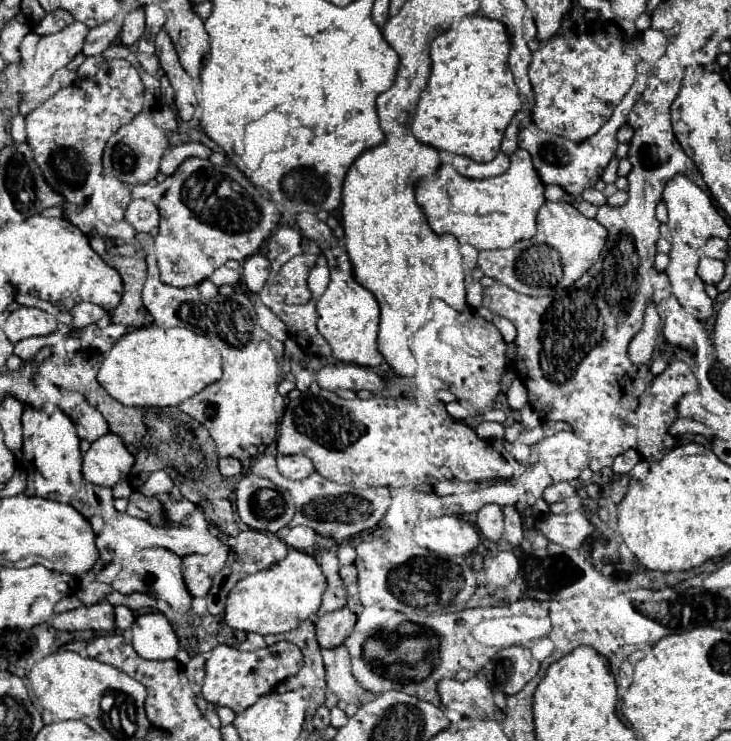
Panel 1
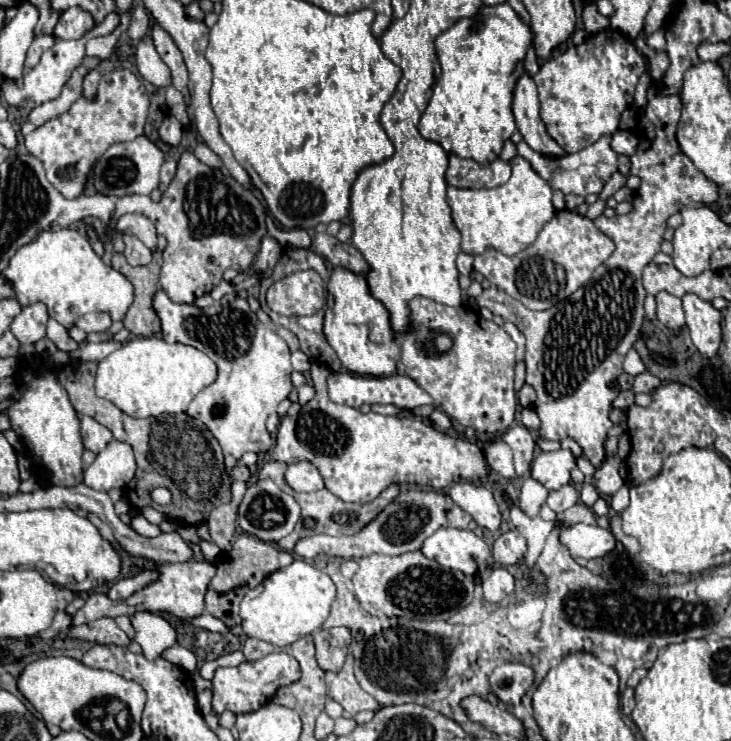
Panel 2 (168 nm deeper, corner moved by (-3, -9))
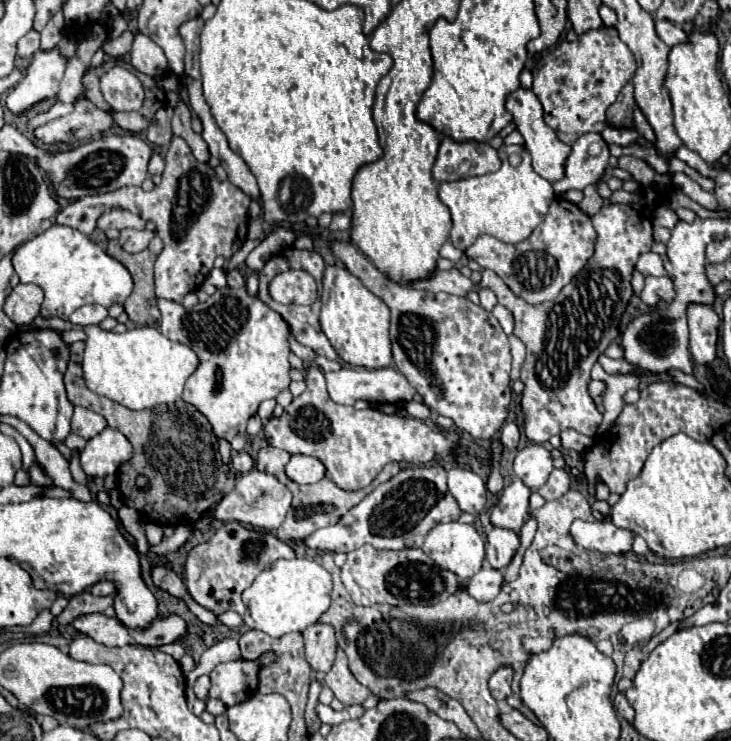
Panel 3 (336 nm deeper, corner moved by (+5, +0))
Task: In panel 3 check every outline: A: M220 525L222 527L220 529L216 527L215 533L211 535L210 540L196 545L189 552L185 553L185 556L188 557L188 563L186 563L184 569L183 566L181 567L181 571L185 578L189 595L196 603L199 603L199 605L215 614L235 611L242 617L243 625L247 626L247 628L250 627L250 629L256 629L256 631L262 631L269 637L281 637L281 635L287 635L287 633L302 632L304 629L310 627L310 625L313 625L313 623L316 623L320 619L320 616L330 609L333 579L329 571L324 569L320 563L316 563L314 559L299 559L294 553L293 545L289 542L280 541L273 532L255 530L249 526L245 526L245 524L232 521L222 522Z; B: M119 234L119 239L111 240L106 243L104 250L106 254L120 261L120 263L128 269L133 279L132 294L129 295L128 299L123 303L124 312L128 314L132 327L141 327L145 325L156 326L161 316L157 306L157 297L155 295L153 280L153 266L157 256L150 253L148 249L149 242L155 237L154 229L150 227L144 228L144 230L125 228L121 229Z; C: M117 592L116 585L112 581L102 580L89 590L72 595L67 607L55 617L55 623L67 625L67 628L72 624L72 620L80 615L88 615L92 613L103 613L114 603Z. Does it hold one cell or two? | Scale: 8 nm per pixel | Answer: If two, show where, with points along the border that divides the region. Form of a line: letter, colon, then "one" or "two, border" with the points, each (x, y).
A: two, border (295, 557), (278, 558), (253, 579), (240, 595), (245, 607), (245, 610), (240, 615)
B: two, border (118, 240), (119, 245), (128, 252), (139, 252), (147, 248)
C: two, border (88, 590), (95, 595), (113, 595)

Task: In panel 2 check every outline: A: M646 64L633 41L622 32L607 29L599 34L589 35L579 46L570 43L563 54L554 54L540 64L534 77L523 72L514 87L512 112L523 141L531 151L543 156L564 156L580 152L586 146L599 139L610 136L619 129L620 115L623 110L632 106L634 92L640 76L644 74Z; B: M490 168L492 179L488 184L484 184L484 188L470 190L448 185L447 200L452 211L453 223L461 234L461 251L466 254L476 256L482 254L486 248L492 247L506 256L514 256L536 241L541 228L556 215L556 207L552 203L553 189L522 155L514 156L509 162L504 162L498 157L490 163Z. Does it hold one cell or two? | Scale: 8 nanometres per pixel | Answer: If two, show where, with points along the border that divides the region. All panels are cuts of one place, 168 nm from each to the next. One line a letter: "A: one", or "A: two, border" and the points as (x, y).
A: two, border (533, 77), (540, 105), (539, 117), (543, 121), (546, 131), (567, 152)
B: two, border (509, 162), (510, 174), (507, 180), (500, 185), (485, 188)

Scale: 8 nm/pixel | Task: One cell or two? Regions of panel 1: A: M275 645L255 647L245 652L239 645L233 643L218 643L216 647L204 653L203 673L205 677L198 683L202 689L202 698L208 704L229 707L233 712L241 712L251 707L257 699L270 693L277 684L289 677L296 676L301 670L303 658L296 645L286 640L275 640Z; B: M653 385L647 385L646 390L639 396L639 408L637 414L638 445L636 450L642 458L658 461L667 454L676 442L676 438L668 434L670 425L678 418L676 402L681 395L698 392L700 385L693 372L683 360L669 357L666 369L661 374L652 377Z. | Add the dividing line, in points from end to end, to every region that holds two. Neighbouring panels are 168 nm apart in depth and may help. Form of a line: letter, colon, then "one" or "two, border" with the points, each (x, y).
A: one
B: one

